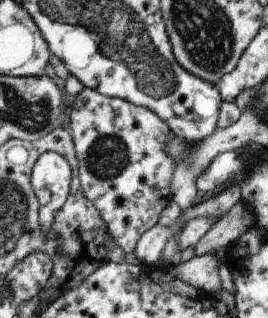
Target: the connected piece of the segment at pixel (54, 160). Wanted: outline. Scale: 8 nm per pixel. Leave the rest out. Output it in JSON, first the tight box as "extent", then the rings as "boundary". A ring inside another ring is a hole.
{"extent":[29,150,71,234],"boundary":[[[47,150],[47,152],[43,152],[43,154],[35,160],[29,178],[31,188],[33,188],[33,194],[37,198],[37,203],[39,204],[39,230],[41,230],[41,234],[45,234],[45,232],[51,228],[51,222],[53,222],[55,212],[63,205],[63,202],[65,202],[69,194],[71,181],[70,166],[61,154],[53,152],[52,150]]]}

